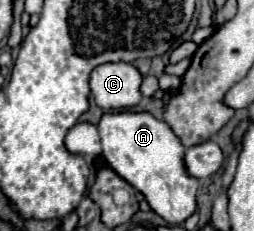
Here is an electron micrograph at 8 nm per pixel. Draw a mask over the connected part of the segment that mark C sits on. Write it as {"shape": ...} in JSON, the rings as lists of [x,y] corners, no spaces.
{"shape":[[[128,62],[100,64],[90,74],[90,90],[96,104],[104,110],[132,108],[140,102],[142,76]]]}

